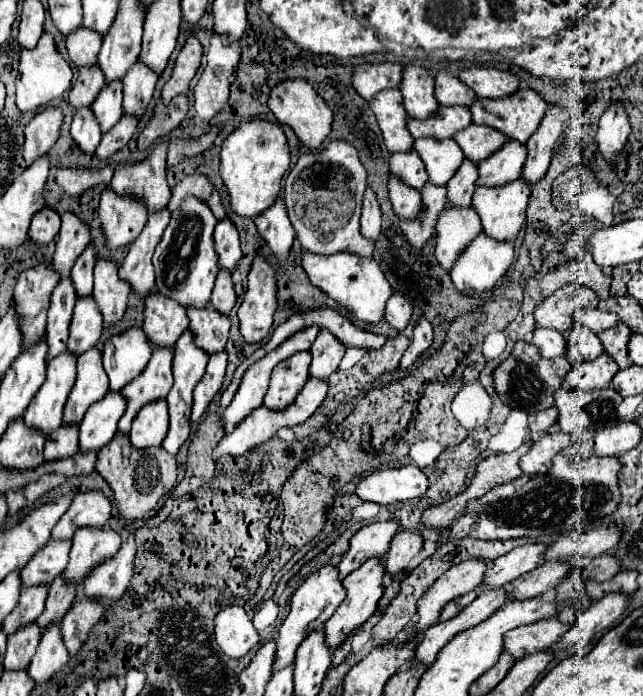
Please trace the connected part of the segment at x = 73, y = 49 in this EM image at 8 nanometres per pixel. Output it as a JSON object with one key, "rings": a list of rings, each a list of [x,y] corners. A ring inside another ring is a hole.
{"rings":[[[78,26],[74,32],[66,36],[66,48],[76,66],[88,66],[96,64],[96,56],[102,46],[102,36],[98,36],[96,30]]]}

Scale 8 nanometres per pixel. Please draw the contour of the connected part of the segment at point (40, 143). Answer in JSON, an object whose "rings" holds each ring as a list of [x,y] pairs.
{"rings":[[[46,106],[38,112],[28,126],[24,128],[24,160],[32,164],[38,156],[46,154],[60,136],[60,128],[64,122],[64,112],[58,106]]]}

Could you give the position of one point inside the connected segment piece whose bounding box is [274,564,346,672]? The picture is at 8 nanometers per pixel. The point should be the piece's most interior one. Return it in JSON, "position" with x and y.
{"position":[316,600]}

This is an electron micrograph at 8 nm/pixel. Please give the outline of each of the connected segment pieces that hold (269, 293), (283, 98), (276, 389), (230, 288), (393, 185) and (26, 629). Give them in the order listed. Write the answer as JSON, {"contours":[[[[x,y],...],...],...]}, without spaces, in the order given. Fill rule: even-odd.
{"contours":[[[[256,256],[250,272],[248,272],[248,290],[244,294],[244,300],[238,308],[238,318],[240,318],[240,332],[246,342],[260,342],[266,338],[268,330],[272,328],[272,316],[278,306],[278,284],[276,284],[276,270],[270,266],[270,262],[262,256]]],[[[292,78],[292,80],[278,82],[270,90],[268,108],[274,112],[274,116],[278,118],[278,122],[288,124],[296,132],[296,136],[300,138],[300,142],[306,144],[308,148],[320,148],[322,142],[324,142],[324,138],[330,134],[332,110],[324,102],[324,98],[304,78]]],[[[296,352],[290,358],[276,364],[276,368],[272,370],[268,392],[264,396],[264,402],[268,408],[274,408],[274,410],[286,408],[286,404],[294,400],[294,396],[302,390],[302,386],[310,376],[308,374],[310,360],[312,360],[310,352]]],[[[220,270],[216,276],[216,284],[214,284],[214,292],[210,298],[210,304],[214,304],[214,308],[218,308],[218,312],[228,314],[232,310],[236,302],[236,294],[234,294],[234,280],[232,280],[232,272],[230,270]]],[[[390,174],[388,176],[388,190],[390,190],[390,202],[392,202],[394,212],[400,220],[402,218],[412,220],[412,216],[418,216],[418,212],[422,210],[422,198],[416,188],[410,188],[398,176]]],[[[30,622],[22,628],[18,628],[12,636],[8,636],[8,648],[4,654],[4,668],[28,668],[30,656],[34,656],[34,648],[38,646],[38,640],[42,636],[42,630],[38,622]]]]}

